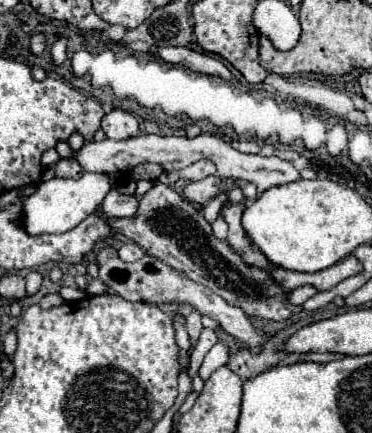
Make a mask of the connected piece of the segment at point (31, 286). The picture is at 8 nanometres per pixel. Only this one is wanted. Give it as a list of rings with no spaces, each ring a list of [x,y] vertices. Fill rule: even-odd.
[[[30,272],[30,274],[26,276],[26,294],[28,294],[28,296],[34,296],[34,294],[38,292],[40,284],[42,284],[42,276],[40,276],[38,272]]]

